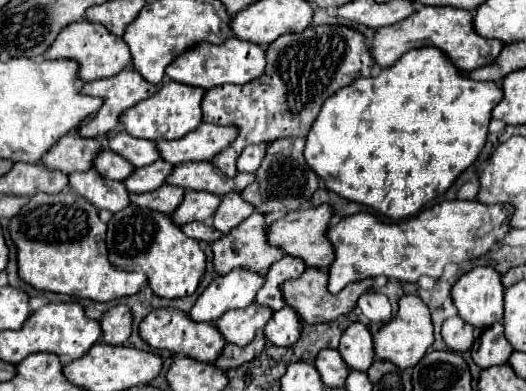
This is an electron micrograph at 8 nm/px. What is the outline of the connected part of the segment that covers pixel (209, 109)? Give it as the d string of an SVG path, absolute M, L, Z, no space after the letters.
M308 26L300 34L282 34L266 50L266 74L242 86L226 84L208 90L202 100L204 122L234 124L240 128L238 138L214 158L226 176L236 174L236 160L248 144L272 142L288 136L306 136L312 128L322 104L340 88L358 78L374 74L374 58L366 38L350 26Z

